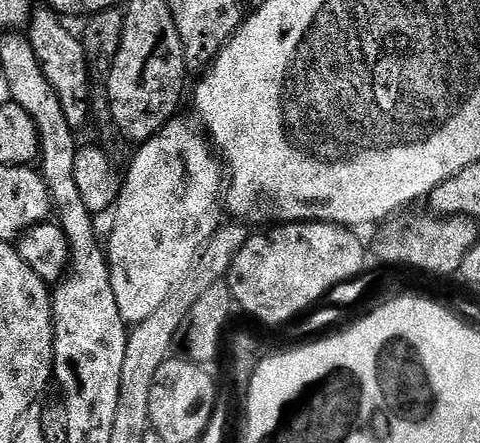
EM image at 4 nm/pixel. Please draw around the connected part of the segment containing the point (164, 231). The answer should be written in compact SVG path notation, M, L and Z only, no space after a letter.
M176 118L151 139L138 145L139 153L127 176L125 172L119 199L113 205L115 229L108 240L106 237L105 251L107 264L111 268L113 294L117 294L117 310L121 310L121 318L129 326L145 322L149 314L162 306L171 291L191 273L203 248L221 227L219 208L221 212L225 172L208 141L200 136L182 118Z

